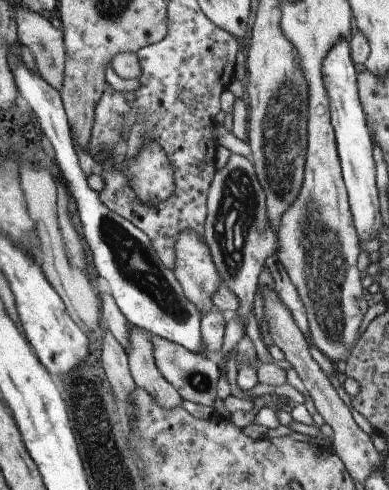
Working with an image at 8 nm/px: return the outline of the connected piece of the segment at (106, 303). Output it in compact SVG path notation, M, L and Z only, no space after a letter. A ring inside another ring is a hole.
M103 292L99 294L99 299L100 303L102 303L100 317L103 322L103 327L110 330L114 339L116 339L116 341L124 347L124 351L128 353L128 349L130 349L130 339L128 339L128 335L130 335L130 329L132 329L131 324L116 305L112 295Z

